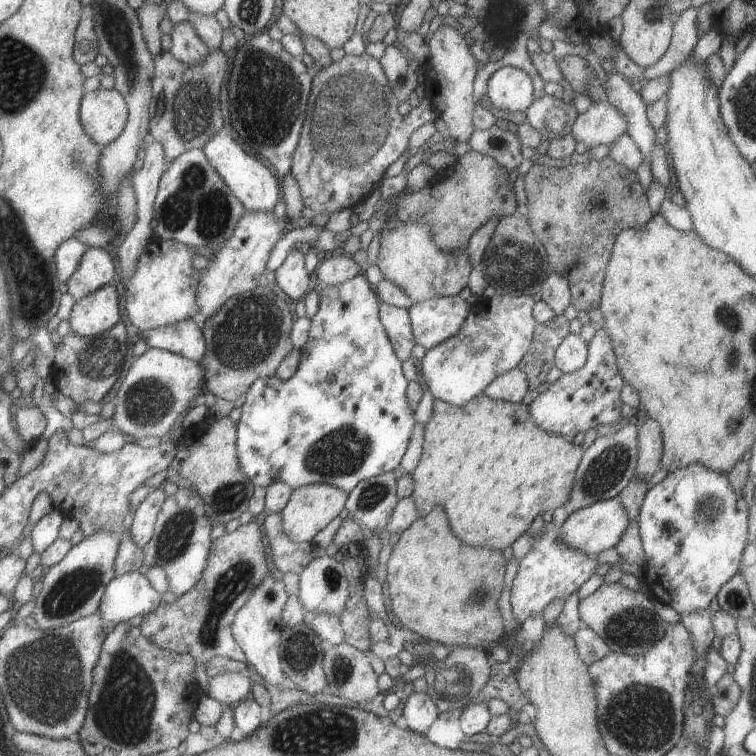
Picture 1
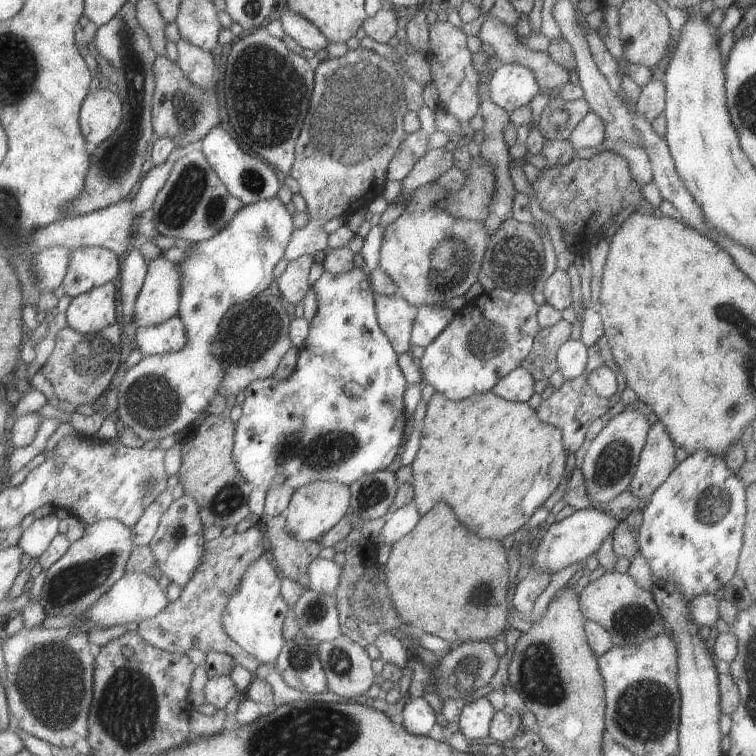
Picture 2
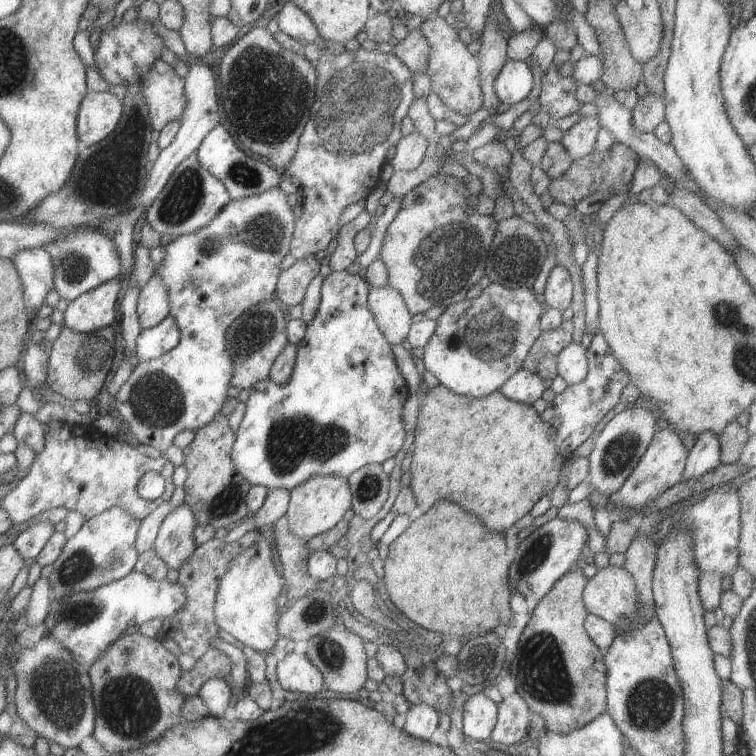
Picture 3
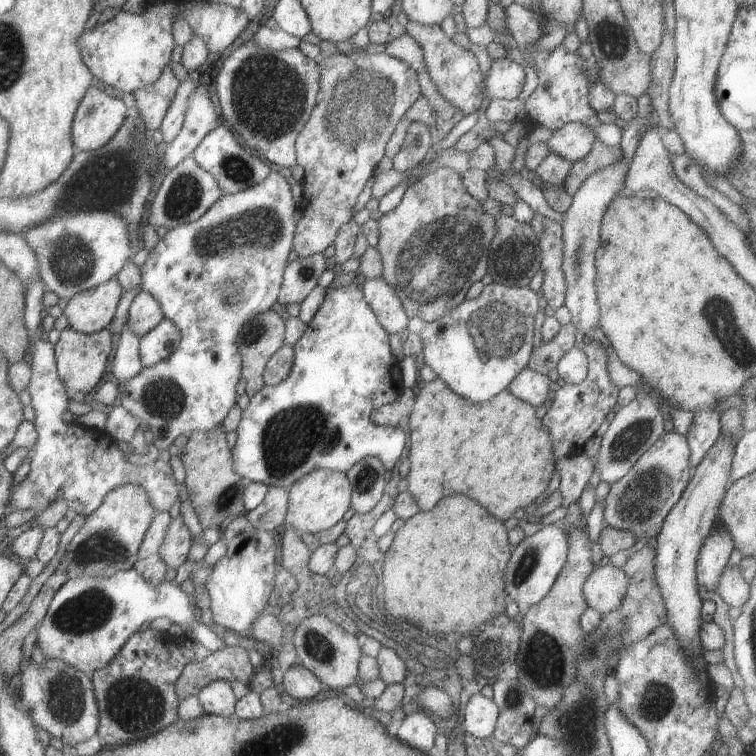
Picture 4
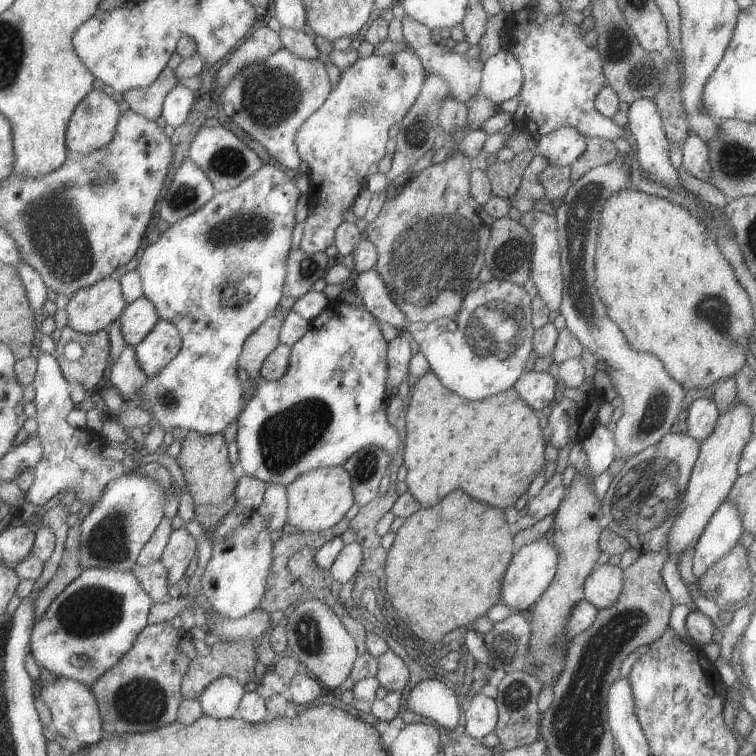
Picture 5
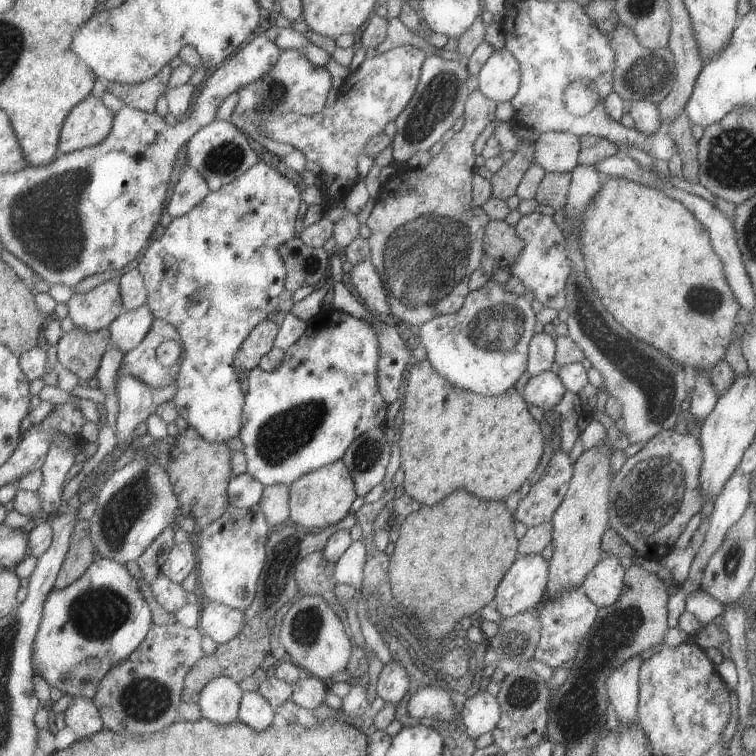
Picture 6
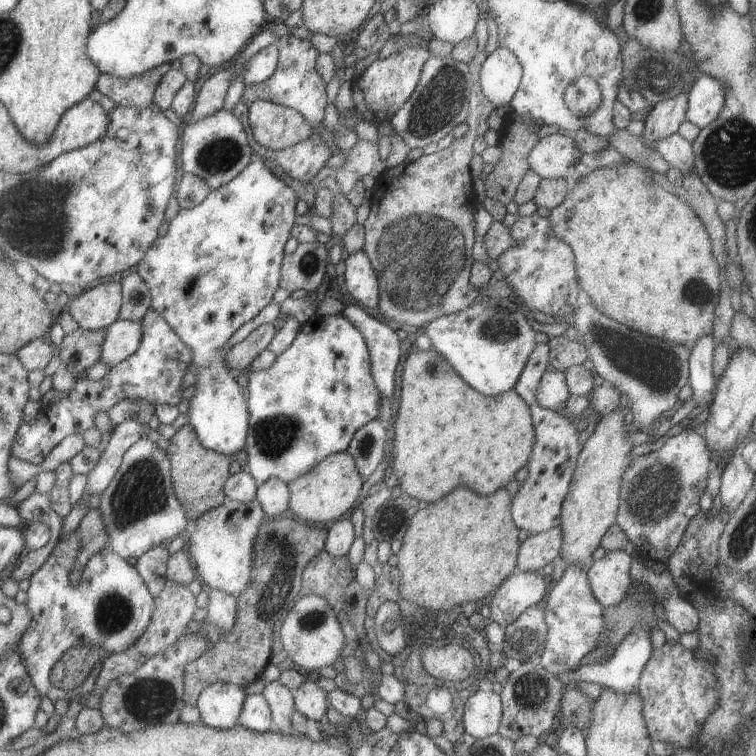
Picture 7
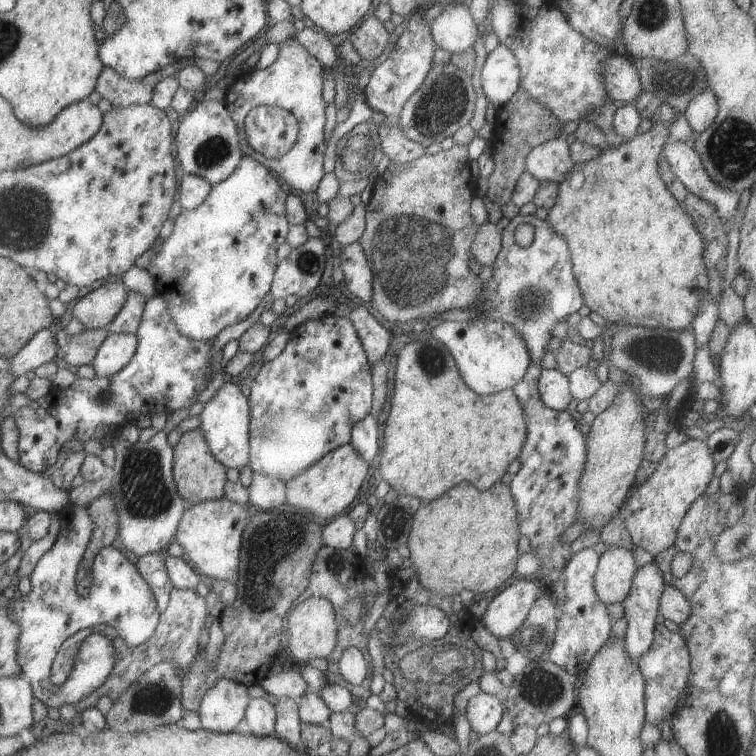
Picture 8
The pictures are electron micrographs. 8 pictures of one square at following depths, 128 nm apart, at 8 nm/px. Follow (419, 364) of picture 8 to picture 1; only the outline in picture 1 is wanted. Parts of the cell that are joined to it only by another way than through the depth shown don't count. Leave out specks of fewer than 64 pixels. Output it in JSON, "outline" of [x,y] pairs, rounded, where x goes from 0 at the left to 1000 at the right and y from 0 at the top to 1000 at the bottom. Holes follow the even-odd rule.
{"outline":[[[636,520],[634,524],[624,526],[615,537],[604,537],[583,528],[574,528],[573,545],[562,566],[560,597],[545,626],[549,636],[546,655],[556,683],[565,683],[575,669],[586,667],[586,669],[594,675],[594,688],[599,690],[599,698],[604,701],[604,706],[610,706],[612,717],[620,717],[623,722],[636,722],[636,725],[664,726],[681,716],[689,705],[693,705],[693,701],[700,700],[702,688],[705,688],[710,680],[718,680],[722,675],[730,676],[738,669],[745,671],[751,663],[759,627],[771,595],[767,590],[758,590],[754,581],[720,570],[712,565],[706,558],[704,548],[700,548],[700,544],[701,542],[697,542],[697,536],[692,533],[675,533],[651,528],[642,520]]]}

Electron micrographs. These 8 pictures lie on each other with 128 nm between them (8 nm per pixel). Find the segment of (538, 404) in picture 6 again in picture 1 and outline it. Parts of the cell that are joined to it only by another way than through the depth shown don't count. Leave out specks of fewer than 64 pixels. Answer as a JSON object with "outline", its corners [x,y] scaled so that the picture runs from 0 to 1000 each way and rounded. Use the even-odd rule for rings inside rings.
{"outline":[[[679,485],[671,493],[657,499],[639,520],[651,528],[689,533],[694,519],[700,516],[696,495],[689,488]]]}

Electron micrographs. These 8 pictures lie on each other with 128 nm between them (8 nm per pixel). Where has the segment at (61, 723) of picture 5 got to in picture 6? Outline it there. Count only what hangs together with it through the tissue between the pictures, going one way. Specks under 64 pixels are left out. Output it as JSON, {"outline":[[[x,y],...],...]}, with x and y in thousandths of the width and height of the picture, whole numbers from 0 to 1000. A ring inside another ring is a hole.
{"outline":[[[118,922],[97,923],[97,931],[93,931],[83,944],[104,978],[118,976],[139,964],[138,950],[124,926]]]}

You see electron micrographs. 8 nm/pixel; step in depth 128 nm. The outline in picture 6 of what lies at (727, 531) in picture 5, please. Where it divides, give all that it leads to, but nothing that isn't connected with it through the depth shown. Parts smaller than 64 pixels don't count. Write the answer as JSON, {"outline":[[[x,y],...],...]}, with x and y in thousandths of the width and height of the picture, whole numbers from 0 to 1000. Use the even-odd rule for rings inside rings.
{"outline":[[[975,623],[967,626],[967,630],[959,636],[958,644],[947,653],[944,671],[939,679],[939,694],[933,706],[929,720],[922,726],[922,731],[913,746],[909,765],[898,774],[898,779],[893,786],[882,790],[882,831],[890,831],[898,813],[905,808],[906,788],[915,780],[925,778],[929,754],[935,746],[938,737],[944,731],[944,728],[951,725],[954,717],[959,712],[960,701],[983,680],[985,671],[993,664],[992,661],[992,630]]]}

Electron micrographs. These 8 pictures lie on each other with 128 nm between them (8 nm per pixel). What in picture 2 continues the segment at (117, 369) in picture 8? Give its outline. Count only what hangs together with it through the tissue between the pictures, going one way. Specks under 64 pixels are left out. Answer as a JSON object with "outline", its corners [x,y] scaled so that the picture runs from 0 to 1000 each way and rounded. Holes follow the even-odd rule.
{"outline":[[[216,339],[196,349],[196,364],[177,413],[183,433],[212,430],[235,415],[241,388],[238,368],[237,351]]]}

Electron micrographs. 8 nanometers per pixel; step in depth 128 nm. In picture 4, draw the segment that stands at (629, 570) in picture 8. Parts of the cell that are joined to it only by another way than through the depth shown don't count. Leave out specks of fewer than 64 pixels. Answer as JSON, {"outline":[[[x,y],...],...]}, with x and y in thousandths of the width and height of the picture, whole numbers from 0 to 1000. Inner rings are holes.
{"outline":[[[804,745],[786,751],[770,772],[776,802],[794,812],[815,807],[829,771],[829,761],[819,750]]]}

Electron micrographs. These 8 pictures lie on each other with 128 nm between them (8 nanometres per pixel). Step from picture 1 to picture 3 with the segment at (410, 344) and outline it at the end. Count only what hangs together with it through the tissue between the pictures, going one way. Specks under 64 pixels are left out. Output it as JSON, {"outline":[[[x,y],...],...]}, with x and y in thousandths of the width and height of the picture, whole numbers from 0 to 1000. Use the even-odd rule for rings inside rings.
{"outline":[[[516,376],[492,380],[487,392],[488,405],[497,417],[503,435],[520,458],[538,455],[544,433],[554,422],[541,410],[529,384]]]}

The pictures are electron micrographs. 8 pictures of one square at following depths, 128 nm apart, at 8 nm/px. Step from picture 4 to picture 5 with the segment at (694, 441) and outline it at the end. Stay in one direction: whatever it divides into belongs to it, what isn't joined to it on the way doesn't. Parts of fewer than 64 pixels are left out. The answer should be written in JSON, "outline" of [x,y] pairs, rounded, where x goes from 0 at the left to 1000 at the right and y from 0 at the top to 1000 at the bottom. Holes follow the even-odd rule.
{"outline":[[[919,522],[909,545],[902,550],[907,558],[907,575],[926,587],[943,569],[951,546],[943,528]]]}

